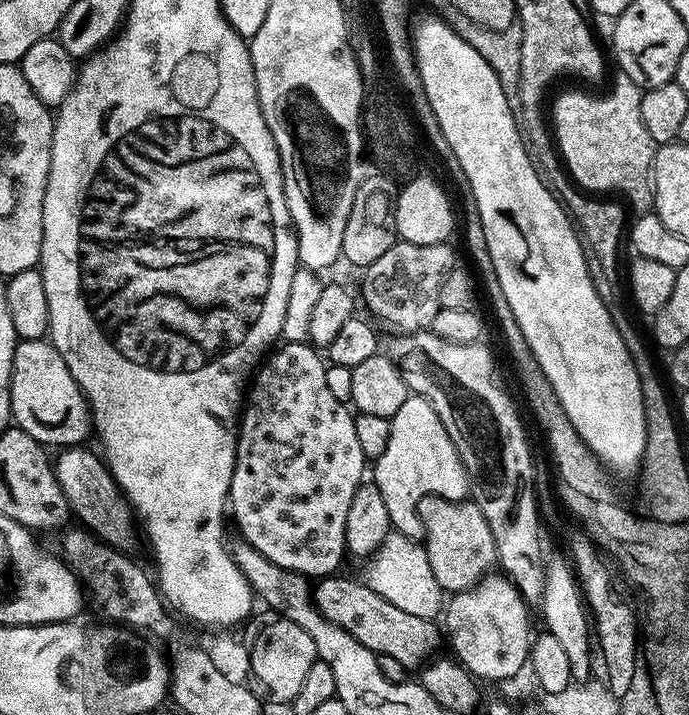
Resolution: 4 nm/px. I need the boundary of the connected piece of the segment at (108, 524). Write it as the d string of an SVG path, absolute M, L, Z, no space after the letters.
M68 446L57 451L54 456L54 467L58 486L66 494L69 513L76 516L81 525L93 536L99 538L111 548L132 550L138 536L138 521L132 506L116 484L116 479L108 470L107 464L99 455L96 456L88 446Z

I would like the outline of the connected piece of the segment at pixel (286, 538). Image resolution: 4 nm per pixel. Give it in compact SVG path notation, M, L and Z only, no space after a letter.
M284 342L259 365L258 371L251 381L251 383L253 382L252 389L250 386L246 392L246 407L242 412L236 438L236 465L228 491L230 520L231 523L232 520L236 523L236 528L241 534L239 537L243 543L254 546L254 550L258 550L258 554L262 554L262 558L274 562L274 566L280 566L282 570L290 570L298 573L299 576L309 578L331 576L339 569L336 567L343 560L346 560L344 546L346 542L346 514L350 511L350 502L354 499L354 494L366 480L366 476L364 476L366 461L362 454L362 446L358 443L358 434L354 430L356 416L348 404L338 402L338 398L334 398L334 393L331 392L329 384L326 383L326 364L322 356L322 361L320 361L320 356L321 353L313 348L311 343L290 344Z

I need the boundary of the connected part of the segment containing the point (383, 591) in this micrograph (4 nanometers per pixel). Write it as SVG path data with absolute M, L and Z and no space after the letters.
M393 530L367 561L366 567L368 567L368 576L366 575L368 588L374 590L374 594L386 598L386 602L398 606L398 610L406 610L406 614L418 614L418 618L430 620L437 615L436 608L445 607L446 594L438 586L434 570L430 570L430 558L423 543Z

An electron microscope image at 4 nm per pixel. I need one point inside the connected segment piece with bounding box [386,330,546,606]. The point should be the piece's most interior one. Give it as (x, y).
(459, 380)

